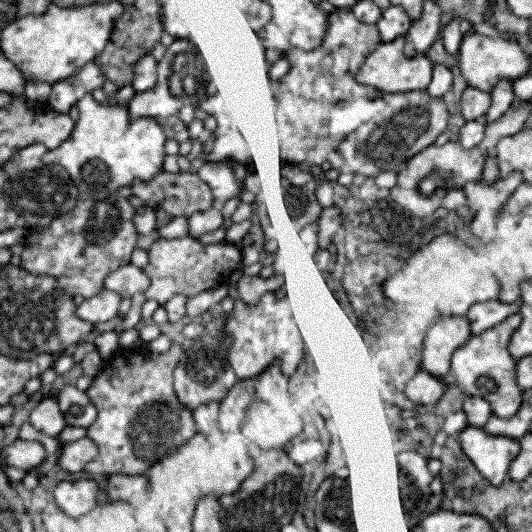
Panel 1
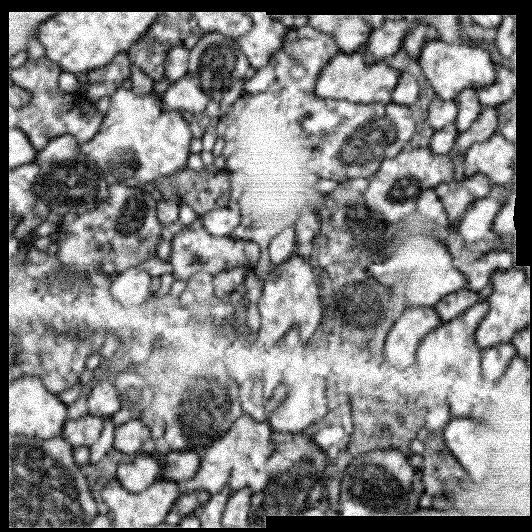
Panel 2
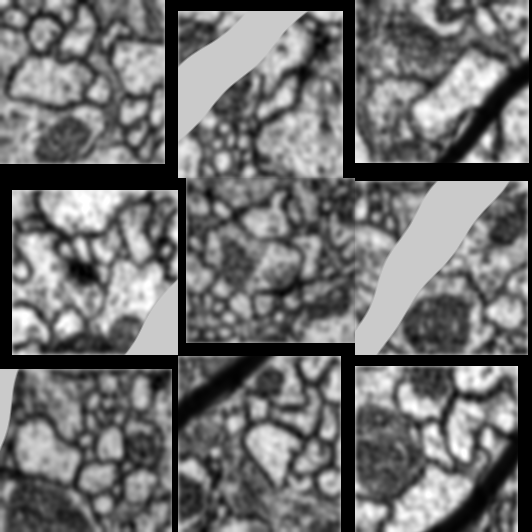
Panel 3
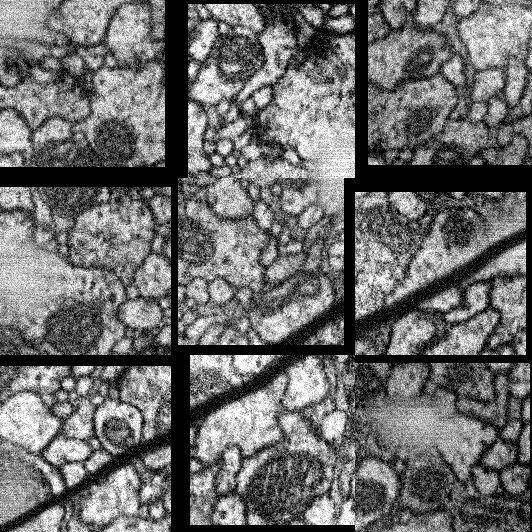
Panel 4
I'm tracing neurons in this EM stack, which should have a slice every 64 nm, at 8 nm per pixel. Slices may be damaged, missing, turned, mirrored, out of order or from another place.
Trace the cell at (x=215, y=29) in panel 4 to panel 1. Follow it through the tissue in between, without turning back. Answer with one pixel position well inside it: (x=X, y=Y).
(x=145, y=75)

